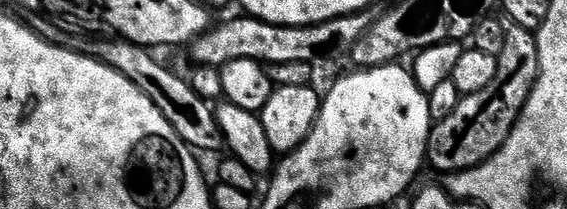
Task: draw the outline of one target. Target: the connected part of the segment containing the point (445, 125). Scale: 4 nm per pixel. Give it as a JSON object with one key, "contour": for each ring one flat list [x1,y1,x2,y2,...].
{"contour":[[503,17,502,23,504,24,504,52,500,52,498,57,496,80,492,80,492,84,488,84,488,88,483,88,481,92,462,96,450,116,433,123,430,139,426,145,426,157,429,165,434,165,438,170,446,170,445,172,467,170,478,166,494,155,504,144,504,140,508,140,532,88,536,84,540,56,538,55,538,40,535,31,520,28,520,24,516,24,508,17]]}

